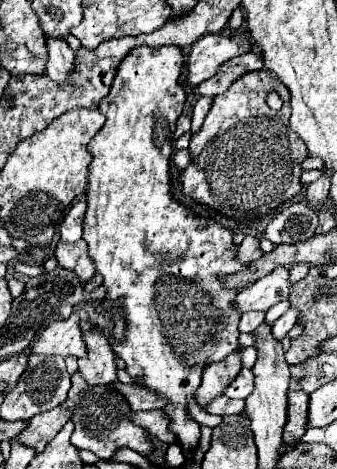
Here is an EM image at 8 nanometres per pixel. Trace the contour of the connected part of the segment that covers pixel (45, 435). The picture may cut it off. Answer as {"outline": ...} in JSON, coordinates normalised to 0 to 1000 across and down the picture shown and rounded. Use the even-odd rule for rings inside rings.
{"outline":[[[187,861],[110,883],[104,891],[86,896],[80,913],[56,930],[74,951],[104,955],[104,964],[128,964],[145,942],[169,930],[169,921],[193,908],[193,900],[211,896],[211,874],[199,874]]]}

